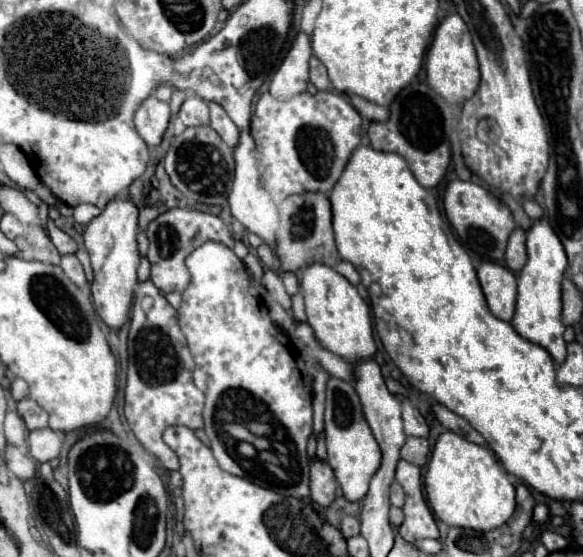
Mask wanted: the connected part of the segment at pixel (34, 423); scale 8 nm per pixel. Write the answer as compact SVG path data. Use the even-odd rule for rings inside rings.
M23 399L17 403L17 411L23 417L25 425L29 431L47 427L47 413L33 401L33 399Z

